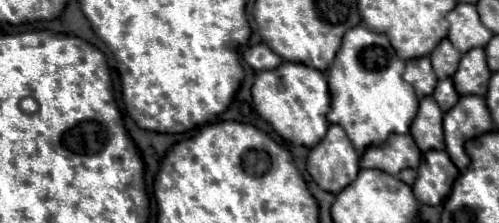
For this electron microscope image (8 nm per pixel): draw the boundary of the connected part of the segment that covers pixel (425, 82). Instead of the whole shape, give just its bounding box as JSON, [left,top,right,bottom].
[404,57,436,97]

